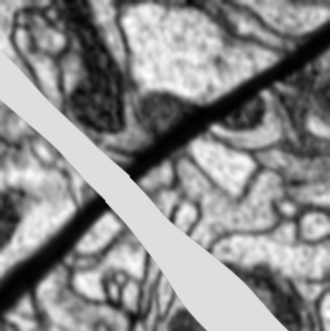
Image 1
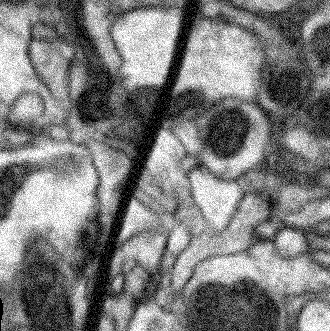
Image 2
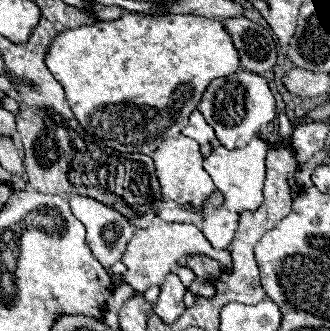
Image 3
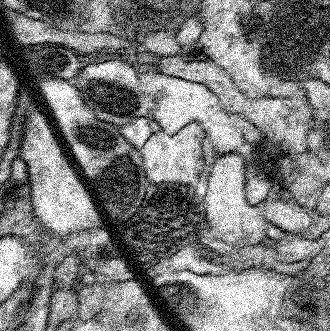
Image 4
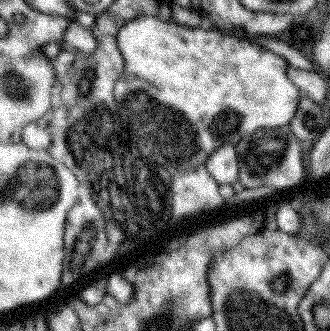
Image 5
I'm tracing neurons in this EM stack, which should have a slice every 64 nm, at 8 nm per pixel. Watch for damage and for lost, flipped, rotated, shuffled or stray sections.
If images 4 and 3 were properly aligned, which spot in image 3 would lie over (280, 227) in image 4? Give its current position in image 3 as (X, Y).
(156, 303)

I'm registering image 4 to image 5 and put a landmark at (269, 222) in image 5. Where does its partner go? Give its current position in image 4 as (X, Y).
(196, 50)

